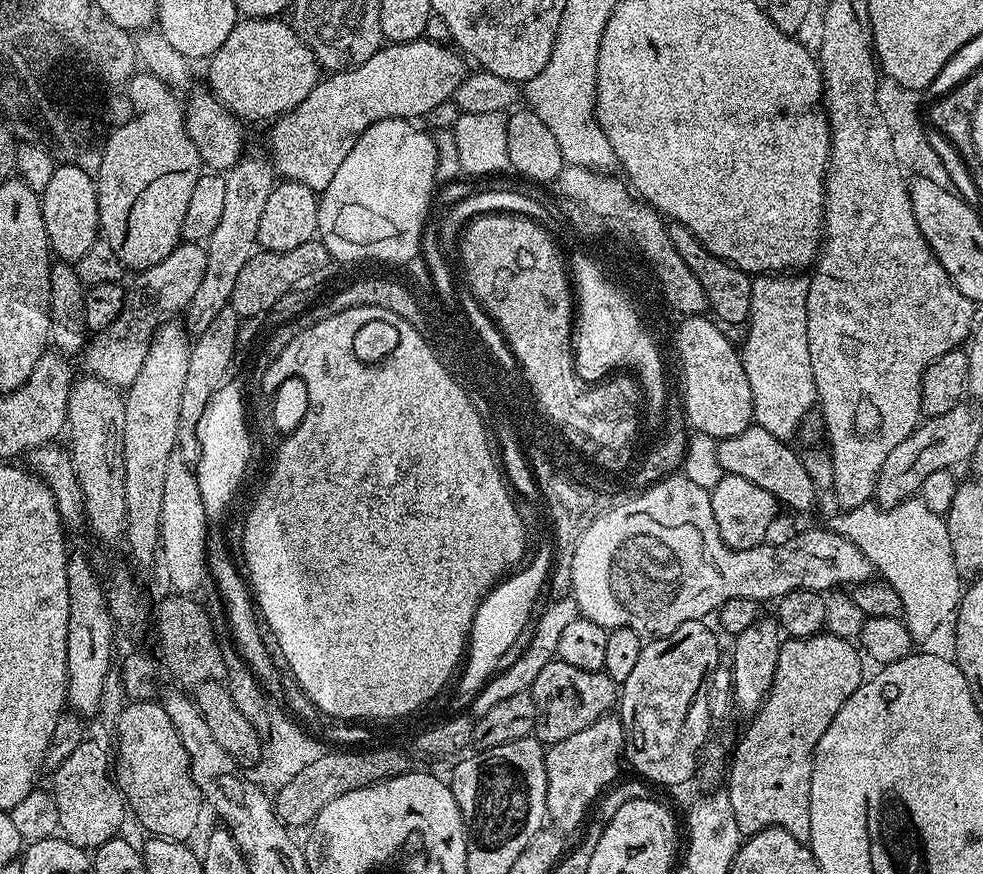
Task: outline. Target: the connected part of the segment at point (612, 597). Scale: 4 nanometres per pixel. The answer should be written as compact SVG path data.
M672 474L665 479L657 481L656 484L636 494L636 504L628 504L628 508L616 508L615 512L612 512L612 516L604 516L604 520L600 520L600 524L590 522L590 526L592 532L588 532L588 536L582 536L584 544L579 544L580 552L574 550L571 599L575 601L579 608L579 615L583 619L609 630L629 628L641 638L657 640L666 634L674 634L674 630L678 630L678 626L682 626L682 622L704 620L708 618L711 612L712 615L719 613L721 606L726 602L730 602L730 598L750 598L757 602L765 602L764 600L776 602L779 601L781 596L790 594L794 590L810 590L811 592L824 594L829 590L837 589L839 586L855 586L867 583L874 574L872 563L858 550L856 544L850 542L844 536L833 532L830 528L825 528L825 530L808 528L805 532L798 533L793 540L784 540L781 544L765 542L746 550L734 550L730 546L726 546L726 542L722 542L722 534L718 534L718 522L714 522L714 510L710 506L709 489L695 485L694 482L688 480L683 474Z

